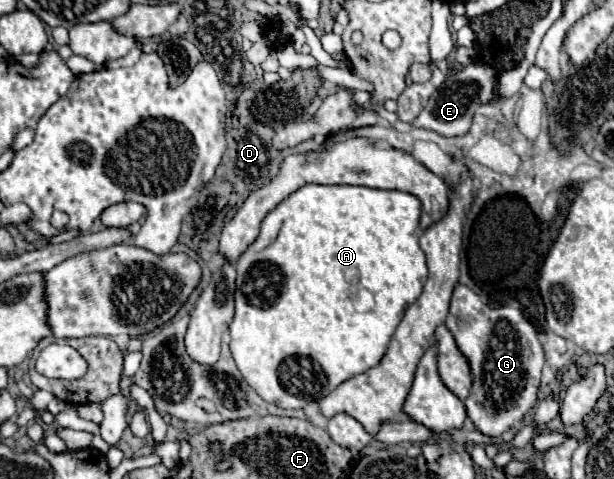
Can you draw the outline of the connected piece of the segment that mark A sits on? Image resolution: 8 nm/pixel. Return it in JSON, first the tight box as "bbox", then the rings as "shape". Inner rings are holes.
{"bbox":[230,185,428,409],"shape":[[[304,185],[302,189],[294,191],[286,201],[282,201],[274,211],[270,211],[260,227],[258,239],[242,253],[236,263],[236,315],[230,323],[230,351],[232,357],[246,377],[248,385],[268,403],[274,403],[284,409],[302,409],[310,401],[320,401],[328,393],[332,393],[340,383],[352,379],[354,375],[366,373],[368,369],[376,367],[384,357],[390,337],[394,335],[396,327],[402,320],[402,313],[408,305],[412,305],[428,277],[426,257],[418,243],[418,221],[420,221],[420,201],[412,193],[402,191],[384,191],[384,189],[370,189],[360,185]]]}

